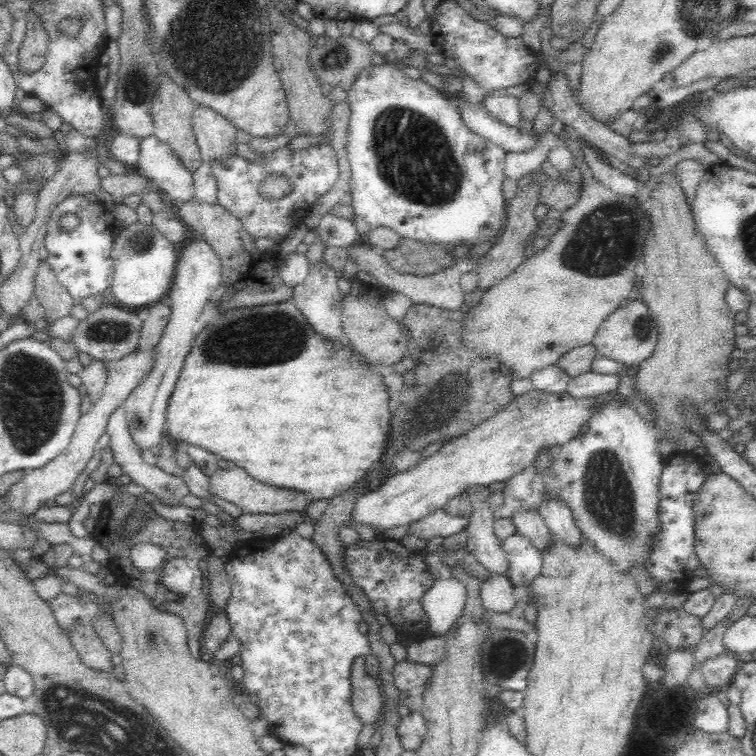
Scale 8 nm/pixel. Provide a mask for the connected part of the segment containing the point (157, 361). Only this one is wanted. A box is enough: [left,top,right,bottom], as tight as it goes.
[123,240,223,452]

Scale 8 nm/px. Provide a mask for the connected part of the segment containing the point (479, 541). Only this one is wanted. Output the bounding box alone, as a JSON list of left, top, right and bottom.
[466,486,510,576]

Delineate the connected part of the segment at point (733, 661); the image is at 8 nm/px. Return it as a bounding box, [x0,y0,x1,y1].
[701,653,740,691]

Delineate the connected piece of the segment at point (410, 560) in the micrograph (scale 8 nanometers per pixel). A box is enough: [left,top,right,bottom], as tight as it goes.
[344,538,435,643]

